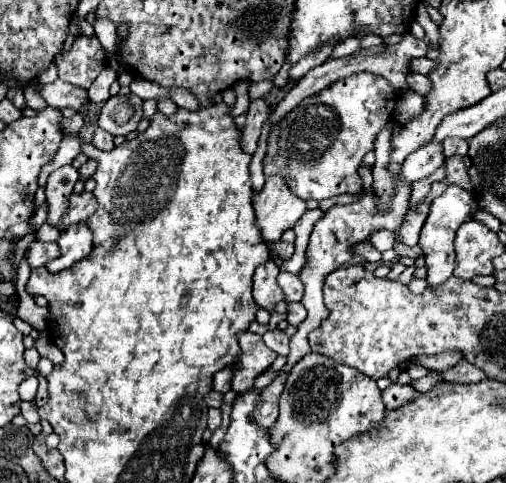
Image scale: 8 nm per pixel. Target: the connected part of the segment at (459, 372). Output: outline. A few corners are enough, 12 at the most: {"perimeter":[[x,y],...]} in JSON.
{"perimeter":[[463,359],[439,373],[447,383],[477,383],[485,379],[479,367]]}

